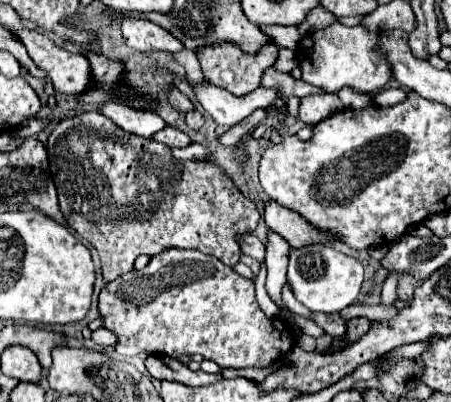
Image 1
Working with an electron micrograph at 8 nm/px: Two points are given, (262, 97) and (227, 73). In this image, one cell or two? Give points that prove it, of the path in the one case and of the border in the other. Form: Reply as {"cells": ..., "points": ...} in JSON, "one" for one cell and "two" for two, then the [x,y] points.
{"cells":"two","points":[[204,80],[208,80],[210,83],[222,87],[222,89],[227,89],[230,93],[237,96],[249,95],[261,86]]}

